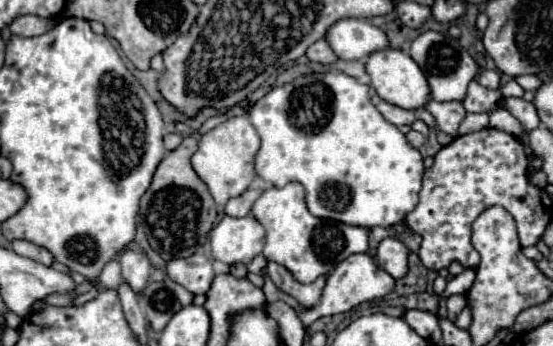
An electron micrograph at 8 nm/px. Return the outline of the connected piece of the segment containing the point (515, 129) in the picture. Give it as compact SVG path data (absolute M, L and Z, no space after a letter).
M499 102L499 104L489 112L489 116L491 116L491 122L489 122L491 128L503 130L503 132L507 132L507 134L511 134L511 136L515 136L515 138L523 134L523 128L521 128L519 120L503 106L503 102Z

